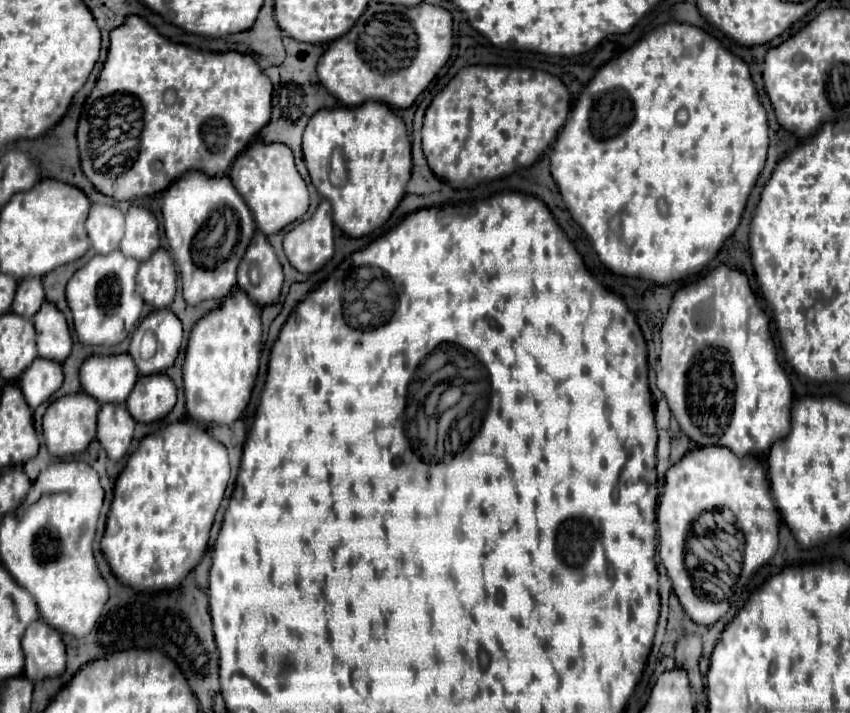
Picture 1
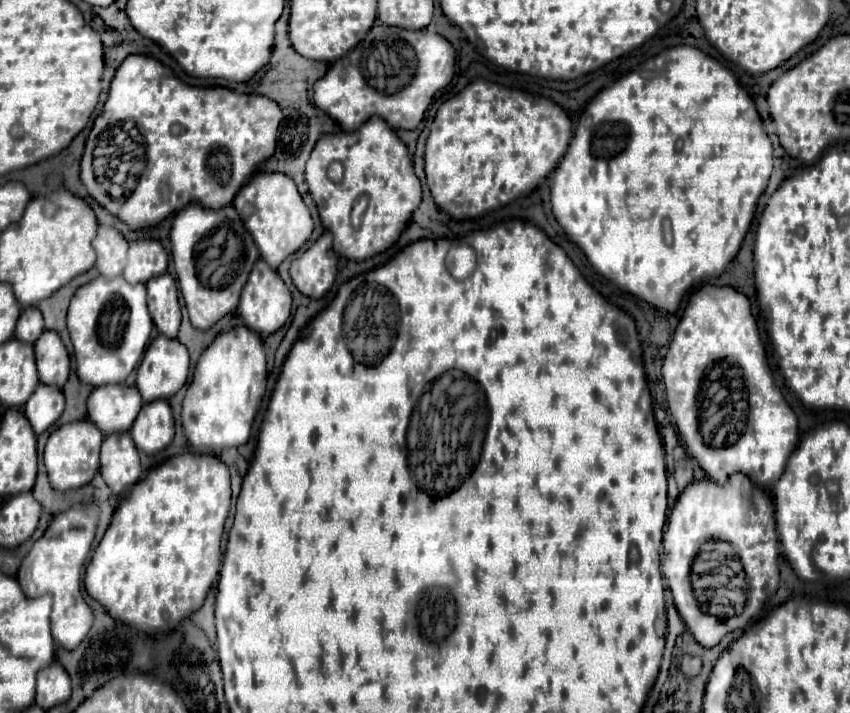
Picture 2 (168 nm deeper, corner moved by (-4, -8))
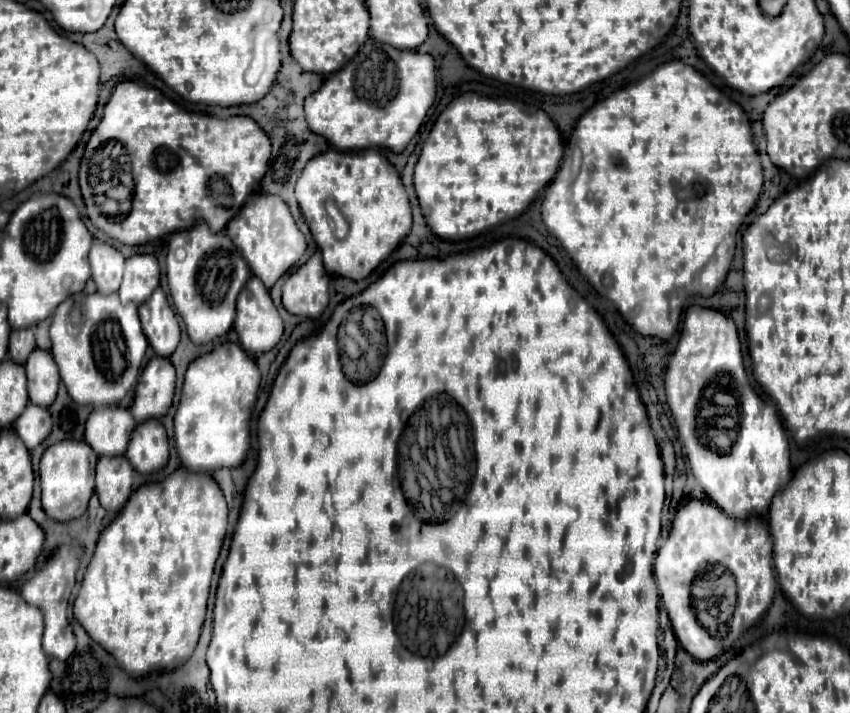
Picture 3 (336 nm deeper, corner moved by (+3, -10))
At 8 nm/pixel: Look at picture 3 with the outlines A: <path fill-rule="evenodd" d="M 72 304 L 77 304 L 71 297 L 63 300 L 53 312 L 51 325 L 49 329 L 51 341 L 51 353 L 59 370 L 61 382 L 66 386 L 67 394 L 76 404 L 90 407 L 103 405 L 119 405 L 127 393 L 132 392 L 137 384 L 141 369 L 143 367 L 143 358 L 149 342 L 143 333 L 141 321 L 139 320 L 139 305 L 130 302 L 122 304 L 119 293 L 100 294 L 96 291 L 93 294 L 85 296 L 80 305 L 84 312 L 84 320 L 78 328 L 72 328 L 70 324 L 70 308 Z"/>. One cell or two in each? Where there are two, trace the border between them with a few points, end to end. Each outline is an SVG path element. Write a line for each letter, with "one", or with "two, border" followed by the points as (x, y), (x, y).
A: one

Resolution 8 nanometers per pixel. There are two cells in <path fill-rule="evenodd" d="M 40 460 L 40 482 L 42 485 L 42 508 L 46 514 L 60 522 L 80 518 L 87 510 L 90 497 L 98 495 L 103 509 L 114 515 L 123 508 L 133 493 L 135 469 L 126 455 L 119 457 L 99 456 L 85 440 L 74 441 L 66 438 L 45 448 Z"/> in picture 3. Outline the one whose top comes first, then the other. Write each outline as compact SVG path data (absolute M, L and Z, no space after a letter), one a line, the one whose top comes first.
M66 438L45 448L40 460L40 482L42 485L42 508L46 514L60 522L80 518L87 510L90 497L95 493L95 466L99 454L85 440Z
M126 455L119 457L98 457L95 466L95 494L103 509L114 515L123 508L133 493L135 469Z

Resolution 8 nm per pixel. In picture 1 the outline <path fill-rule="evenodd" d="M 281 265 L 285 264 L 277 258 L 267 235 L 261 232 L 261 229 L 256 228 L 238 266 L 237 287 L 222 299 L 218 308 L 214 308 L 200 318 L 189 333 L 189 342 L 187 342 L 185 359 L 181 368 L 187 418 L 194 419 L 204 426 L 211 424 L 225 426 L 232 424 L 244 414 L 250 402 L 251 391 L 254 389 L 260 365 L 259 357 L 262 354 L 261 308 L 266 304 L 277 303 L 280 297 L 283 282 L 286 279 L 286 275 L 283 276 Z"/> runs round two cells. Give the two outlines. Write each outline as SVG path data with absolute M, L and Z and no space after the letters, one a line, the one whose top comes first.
M256 228L238 266L237 287L261 307L277 303L286 279L281 265L285 264L277 258L267 235Z
M240 287L222 299L218 308L209 311L196 322L189 333L189 342L183 360L183 387L187 418L198 421L200 425L230 425L244 414L254 389L255 378L259 371L259 357L262 354L261 306L249 299Z

